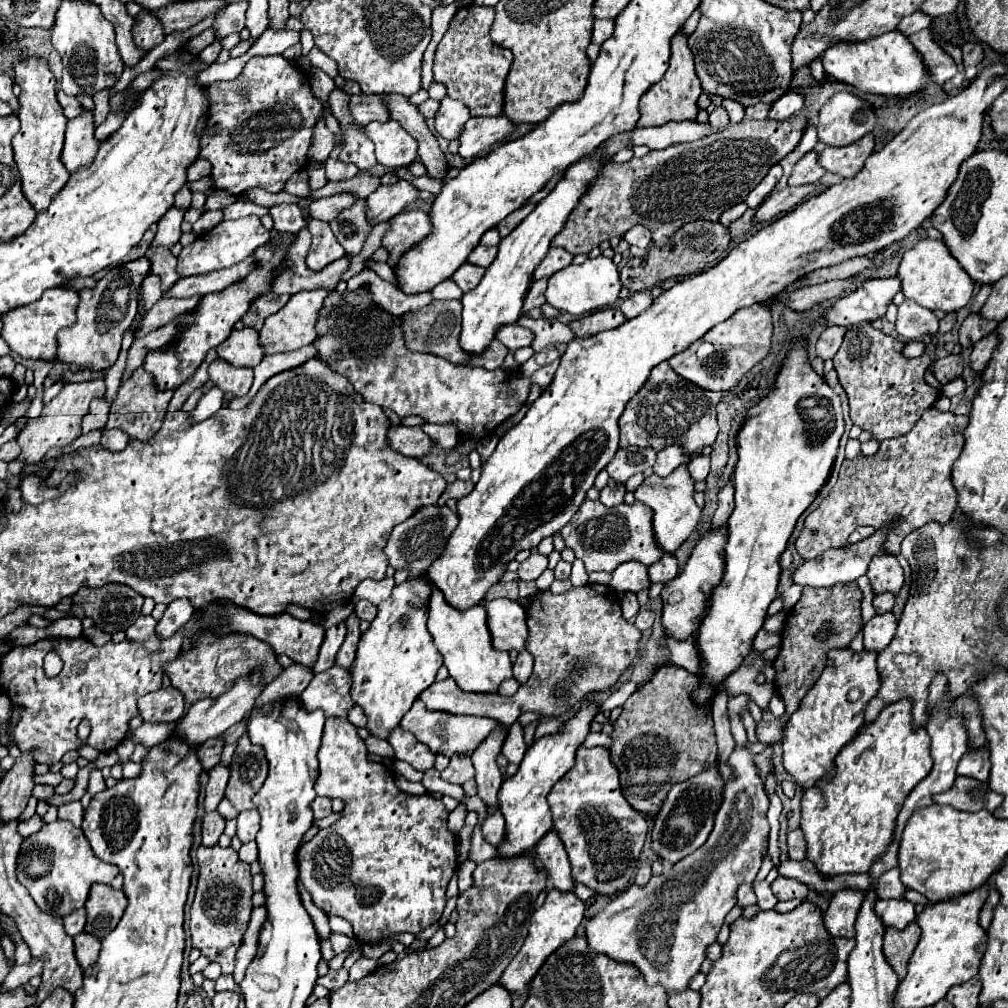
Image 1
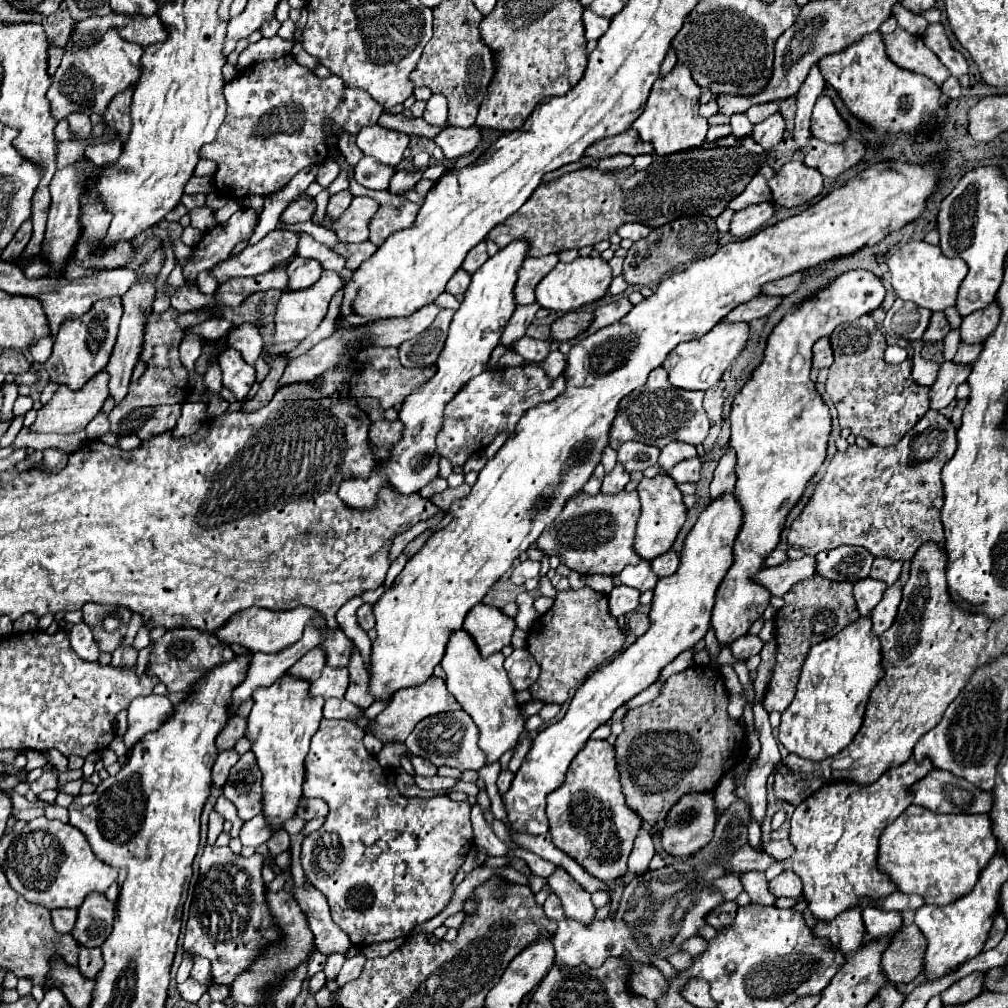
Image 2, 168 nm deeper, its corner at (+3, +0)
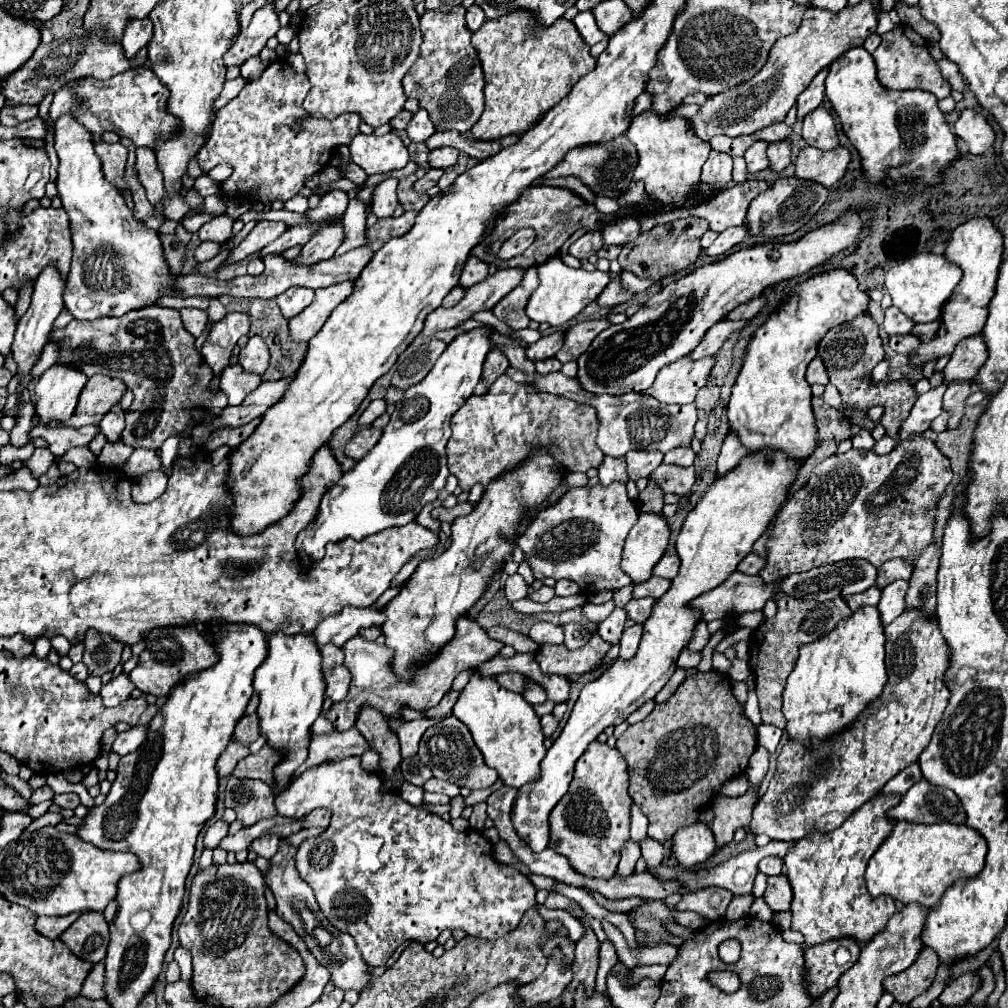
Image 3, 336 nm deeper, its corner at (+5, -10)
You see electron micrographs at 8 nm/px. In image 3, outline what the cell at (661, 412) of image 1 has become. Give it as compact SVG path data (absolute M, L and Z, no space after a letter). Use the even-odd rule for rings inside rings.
M493 345L491 349L503 349L503 355L507 357L509 365L519 367L521 371L527 371L535 379L535 387L541 391L549 391L555 395L569 397L579 403L589 403L597 409L597 419L599 419L599 433L597 433L597 447L609 455L609 457L623 457L631 449L643 449L643 451L661 451L667 453L675 447L689 447L691 437L693 437L693 427L697 421L697 411L695 403L691 405L663 405L647 395L639 393L625 393L625 395L595 395L585 391L577 379L565 377L561 371L551 373L541 377L535 369L535 365L525 359L525 349L519 345ZM621 441L631 441L631 443L621 443Z

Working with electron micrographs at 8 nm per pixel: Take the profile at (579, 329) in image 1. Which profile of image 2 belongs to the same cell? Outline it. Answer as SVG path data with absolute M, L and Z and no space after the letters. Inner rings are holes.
M591 311L565 313L551 325L551 337L557 341L571 341L589 329L589 325L593 323L593 317L595 315Z

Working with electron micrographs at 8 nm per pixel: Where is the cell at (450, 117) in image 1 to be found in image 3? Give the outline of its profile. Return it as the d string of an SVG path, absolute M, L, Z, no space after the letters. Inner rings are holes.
M419 109L419 111L413 115L413 119L409 121L405 133L407 133L407 137L409 137L411 141L415 141L415 143L427 141L427 139L435 133L435 127L433 127L427 111Z

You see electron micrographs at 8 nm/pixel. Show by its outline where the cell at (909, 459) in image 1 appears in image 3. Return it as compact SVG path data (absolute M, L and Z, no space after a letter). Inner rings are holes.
M923 435L907 439L907 443L901 441L887 455L877 455L873 451L865 453L857 449L831 455L813 469L809 481L791 495L789 503L777 515L771 537L767 541L765 567L759 571L759 577L763 583L773 583L791 573L803 573L813 567L845 559L865 559L875 567L881 567L885 561L895 557L913 563L917 553L933 537L937 501L941 499L941 493L949 485L951 477L949 459L941 455L935 443Z

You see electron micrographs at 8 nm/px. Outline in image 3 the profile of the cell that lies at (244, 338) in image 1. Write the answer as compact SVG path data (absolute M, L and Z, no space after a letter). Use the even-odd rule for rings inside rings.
M259 335L251 337L249 343L241 349L239 365L251 373L265 373L265 369L269 367L269 347L267 343L263 343L263 339L259 339Z

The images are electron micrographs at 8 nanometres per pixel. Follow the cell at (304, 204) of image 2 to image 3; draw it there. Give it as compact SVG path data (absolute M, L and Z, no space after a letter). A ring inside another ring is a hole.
M261 221L261 223L257 223L253 227L253 231L239 245L235 245L229 251L229 257L223 263L233 265L233 263L239 263L239 261L247 259L249 255L261 251L267 243L275 241L279 235L283 235L285 229L287 229L287 225L281 223L281 221Z

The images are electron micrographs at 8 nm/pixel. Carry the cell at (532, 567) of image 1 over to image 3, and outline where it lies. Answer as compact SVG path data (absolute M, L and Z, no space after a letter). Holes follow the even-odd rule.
M519 573L509 575L505 581L505 597L507 601L517 601L523 599L527 595L527 583L523 581L523 577Z

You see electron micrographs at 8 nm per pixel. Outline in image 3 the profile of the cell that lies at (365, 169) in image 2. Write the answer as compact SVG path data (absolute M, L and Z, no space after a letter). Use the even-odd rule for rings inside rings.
M387 177L373 191L373 213L379 219L387 219L393 215L397 205L399 205L399 201L397 201L397 179Z

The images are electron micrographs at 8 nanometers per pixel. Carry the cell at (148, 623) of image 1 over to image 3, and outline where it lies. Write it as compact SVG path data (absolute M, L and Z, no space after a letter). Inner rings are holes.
M121 673L119 677L115 677L107 685L103 685L103 689L101 689L103 705L105 707L117 707L119 703L123 703L125 699L131 697L133 689L135 689L135 685L129 681L129 675Z

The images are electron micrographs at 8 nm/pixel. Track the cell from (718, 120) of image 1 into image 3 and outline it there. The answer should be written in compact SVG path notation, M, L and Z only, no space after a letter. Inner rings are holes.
M711 151L707 163L703 165L701 181L715 191L727 189L729 183L731 183L731 167L733 167L733 161L727 155Z

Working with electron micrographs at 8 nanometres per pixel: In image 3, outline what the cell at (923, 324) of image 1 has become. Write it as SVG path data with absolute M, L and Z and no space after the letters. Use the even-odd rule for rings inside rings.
M889 307L885 311L885 323L883 323L883 329L889 333L889 335L895 335L895 333L911 333L911 327L913 327L913 321L907 319L897 307Z

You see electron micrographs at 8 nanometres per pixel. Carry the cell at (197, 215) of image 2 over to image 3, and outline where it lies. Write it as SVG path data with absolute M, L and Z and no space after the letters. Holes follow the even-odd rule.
M219 215L213 221L205 223L199 229L199 237L201 241L217 241L217 243L225 243L233 237L233 219L227 215Z

